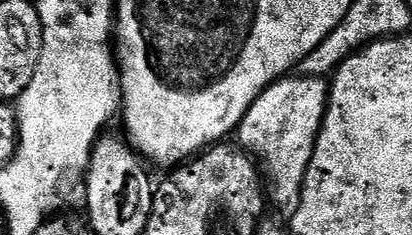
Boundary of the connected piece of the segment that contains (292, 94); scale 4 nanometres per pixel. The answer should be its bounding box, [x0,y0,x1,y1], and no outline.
[237,75,329,218]

